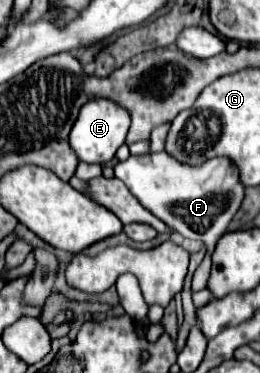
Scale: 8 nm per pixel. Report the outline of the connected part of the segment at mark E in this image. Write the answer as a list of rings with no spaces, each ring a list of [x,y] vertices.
[[[89,101],[89,105],[83,105],[71,129],[69,145],[79,161],[105,165],[115,157],[117,149],[125,143],[127,131],[129,131],[129,113],[125,113],[125,109],[119,109],[117,105],[113,105],[113,101]]]

